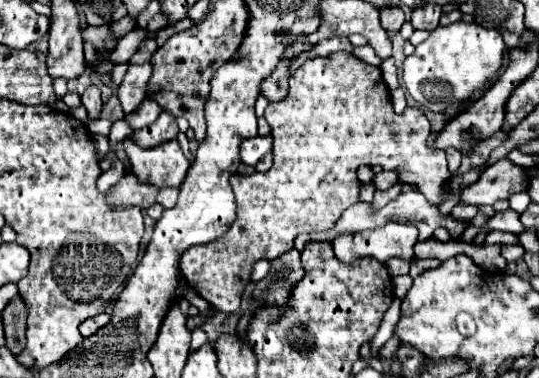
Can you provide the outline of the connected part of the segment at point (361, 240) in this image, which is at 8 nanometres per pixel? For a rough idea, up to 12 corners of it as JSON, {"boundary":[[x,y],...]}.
{"boundary":[[400,222],[338,236],[336,258],[412,260],[416,230]]}

